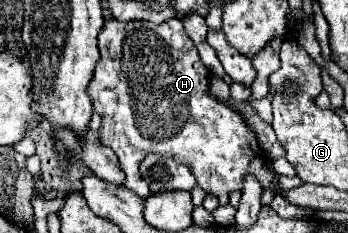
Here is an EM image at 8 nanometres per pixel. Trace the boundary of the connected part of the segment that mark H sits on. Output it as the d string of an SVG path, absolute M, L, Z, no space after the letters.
M109 18L99 34L99 50L101 60L97 62L87 92L91 96L93 110L99 112L103 118L99 128L101 144L109 146L117 154L121 170L127 176L125 188L131 188L142 199L150 195L149 186L139 173L139 165L145 154L161 154L173 158L179 164L187 164L187 168L197 178L197 184L207 194L215 194L221 206L229 202L229 194L233 190L241 190L241 180L245 172L253 172L257 180L261 180L263 188L273 182L275 172L267 168L255 132L245 124L241 114L233 112L227 104L221 104L209 94L209 70L201 62L197 48L185 34L183 22L179 18L171 18L163 24L119 24L117 20Z

